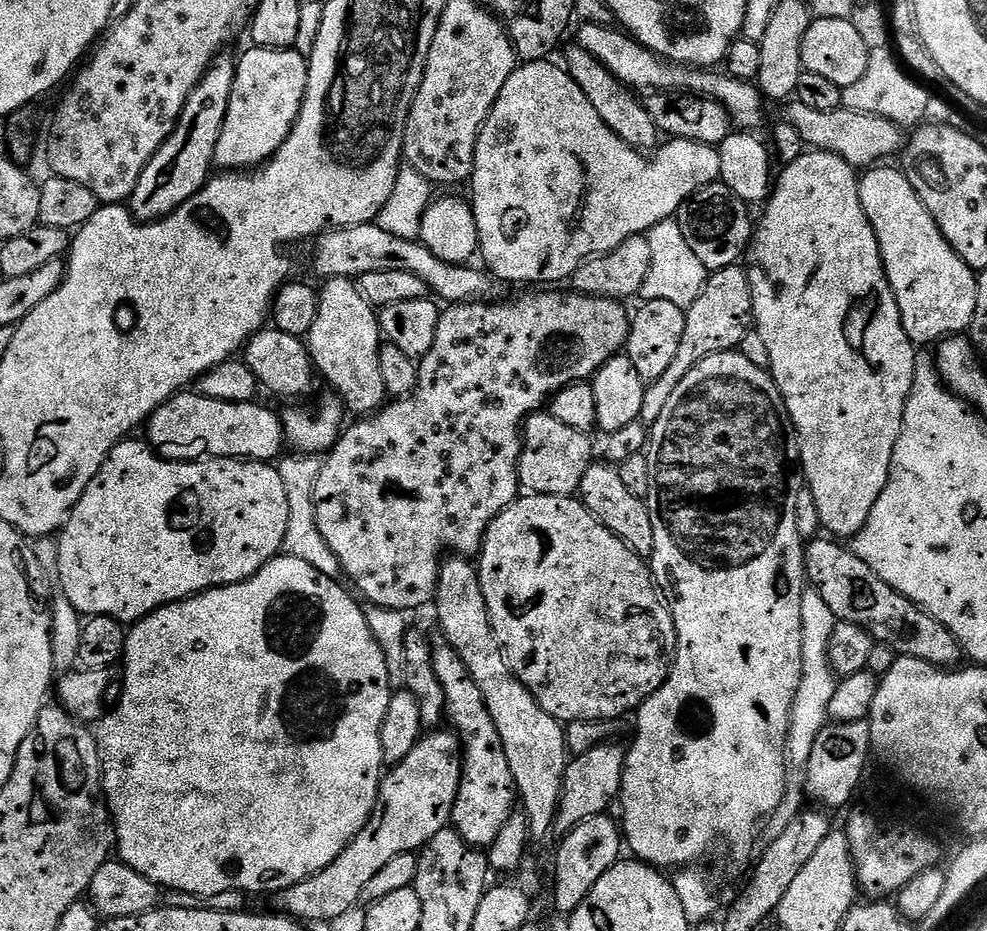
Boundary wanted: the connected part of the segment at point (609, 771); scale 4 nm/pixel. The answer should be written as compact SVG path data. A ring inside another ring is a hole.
M613 742L596 744L594 750L586 750L586 754L572 756L568 769L564 772L564 785L560 795L560 807L556 814L554 825L557 833L563 834L586 822L586 818L603 816L609 811L608 807L617 803L624 777L625 749L619 748Z

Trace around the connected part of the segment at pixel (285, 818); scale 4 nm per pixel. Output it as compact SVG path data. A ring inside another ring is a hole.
M281 554L275 556L266 566L262 566L262 570L254 573L249 580L243 580L237 584L227 584L221 588L208 588L204 592L196 593L195 596L188 596L184 600L175 600L172 604L154 610L149 616L143 616L142 619L136 621L127 629L127 633L128 637L126 638L122 661L124 689L120 692L120 701L117 702L116 709L113 712L111 709L107 714L100 717L94 728L102 769L104 798L108 810L112 814L112 826L116 829L114 848L119 859L123 860L126 866L138 870L138 874L142 874L142 878L150 878L150 882L154 882L161 889L189 892L195 896L205 897L223 894L227 891L236 891L243 894L250 894L250 892L279 894L290 886L326 870L326 866L330 866L334 862L334 858L338 858L338 854L342 854L342 850L346 850L349 842L360 833L362 826L366 826L366 822L376 805L376 799L380 793L382 773L386 768L384 755L382 754L380 731L382 730L382 718L386 718L386 706L390 706L390 698L394 690L390 686L390 678L386 670L386 658L382 658L382 650L378 650L378 642L374 642L374 634L370 634L370 626L366 626L361 601L340 580L331 580L326 578L326 574L318 574L318 570L314 570L314 566L310 566L307 562L302 562L302 558Z

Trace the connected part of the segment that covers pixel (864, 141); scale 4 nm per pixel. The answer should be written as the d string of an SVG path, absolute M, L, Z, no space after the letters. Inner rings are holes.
M793 99L787 108L787 123L792 124L794 129L798 130L809 149L834 154L857 170L879 165L881 162L887 161L884 160L887 156L892 156L895 152L897 155L901 151L902 128L884 117L851 112L850 109L843 106L829 112L813 110L798 99Z

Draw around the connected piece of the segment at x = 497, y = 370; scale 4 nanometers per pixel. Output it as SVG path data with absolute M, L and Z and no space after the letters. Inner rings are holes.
M524 290L521 291L524 292L521 296L516 296L513 300L500 300L497 304L487 304L490 302L483 298L445 307L438 318L438 334L434 334L434 346L430 346L427 354L418 361L420 380L416 383L416 388L406 396L385 403L379 412L357 419L360 420L357 424L349 423L341 431L336 445L323 457L318 482L314 486L318 530L322 530L326 546L330 546L330 550L334 550L334 554L338 556L341 573L346 580L348 576L347 583L365 601L368 599L369 605L405 614L411 613L411 608L431 605L436 599L440 566L446 556L444 551L449 548L449 553L457 556L479 557L480 548L484 545L484 535L488 533L494 518L498 518L498 514L516 501L522 492L517 468L520 465L524 421L533 412L543 409L566 386L591 381L600 367L627 345L630 312L624 309L625 305L621 301L611 300L606 296L583 296L582 293L571 290L556 291L560 290Z

